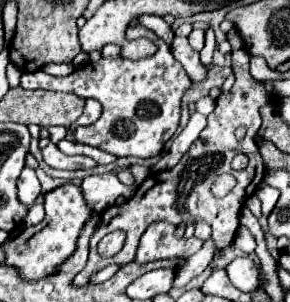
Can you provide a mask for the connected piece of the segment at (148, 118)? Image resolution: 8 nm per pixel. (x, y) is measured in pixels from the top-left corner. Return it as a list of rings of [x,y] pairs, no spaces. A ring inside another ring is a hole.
[[[137,24],[126,30],[126,39],[148,37],[156,43],[158,51],[146,59],[124,59],[120,57],[118,45],[106,45],[102,49],[102,57],[96,63],[88,63],[86,67],[76,69],[66,77],[52,77],[44,71],[22,73],[20,85],[24,89],[44,89],[84,97],[94,97],[102,103],[100,119],[90,127],[76,129],[76,141],[98,147],[116,157],[156,157],[162,153],[168,139],[178,129],[180,123],[180,99],[184,91],[190,87],[190,77],[184,67],[174,59],[170,47],[146,27]],[[64,87],[64,89],[62,89]],[[150,101],[150,103],[146,103]]]

